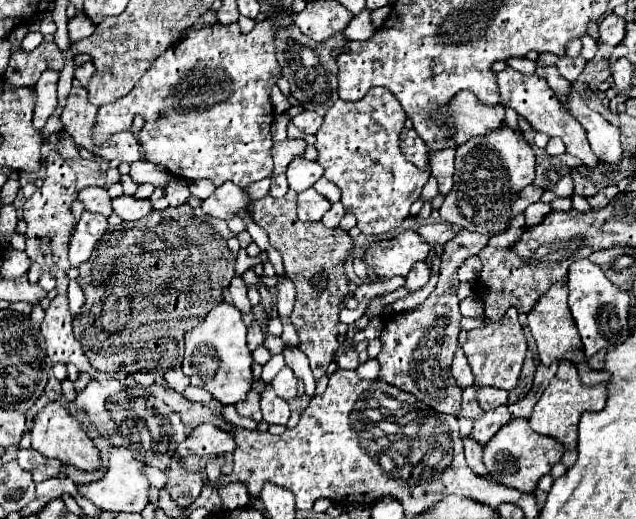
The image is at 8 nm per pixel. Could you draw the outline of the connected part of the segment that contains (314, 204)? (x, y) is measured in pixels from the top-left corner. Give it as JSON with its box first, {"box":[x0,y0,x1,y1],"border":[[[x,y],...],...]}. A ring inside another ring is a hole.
{"box":[298,189,332,221],"border":[[[306,189],[298,193],[298,219],[300,221],[320,221],[322,215],[332,207],[332,203],[322,197],[316,189]]]}

